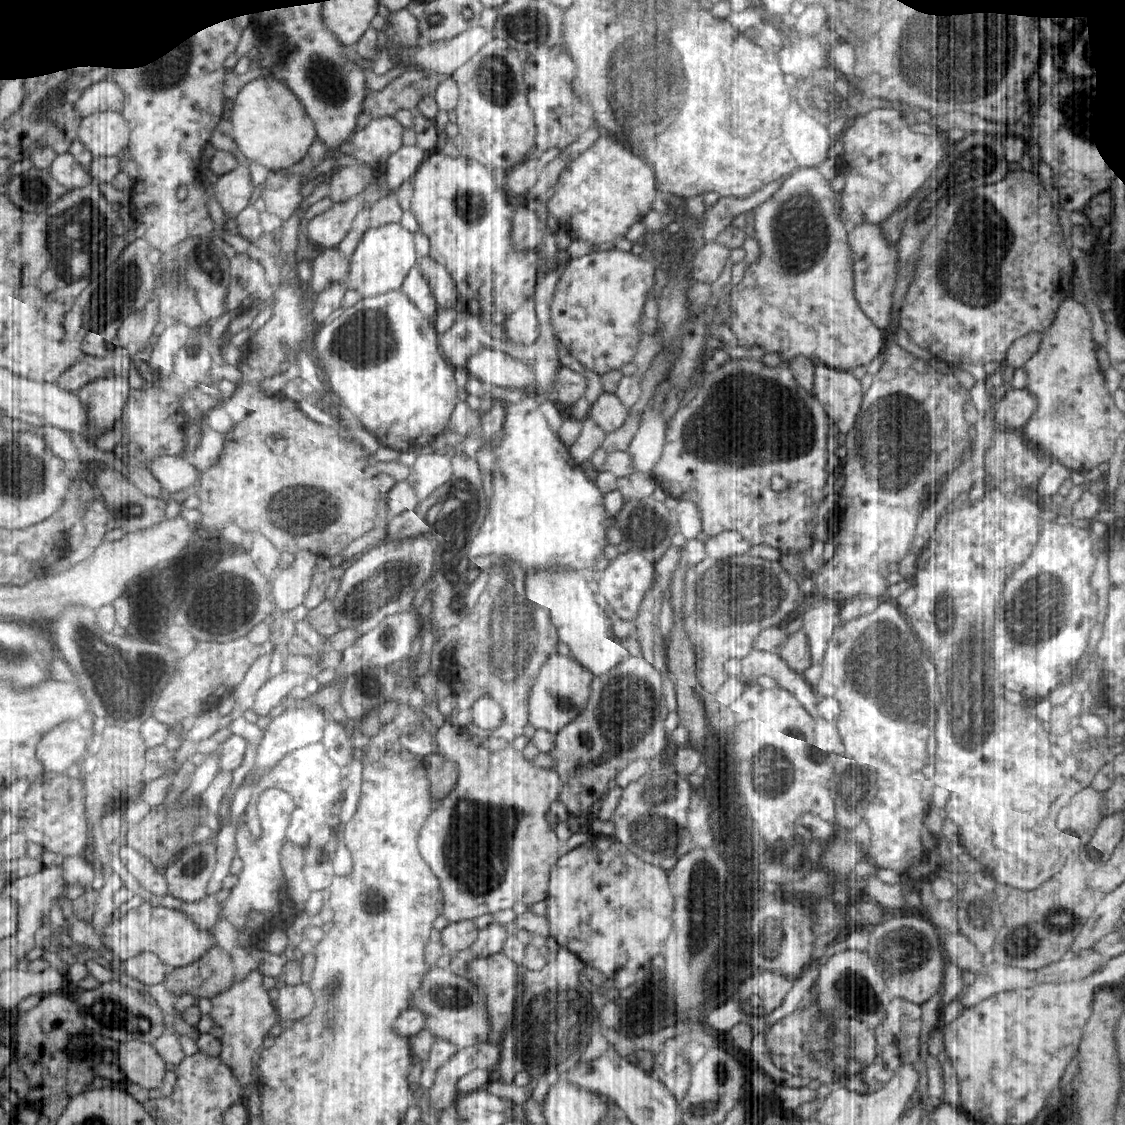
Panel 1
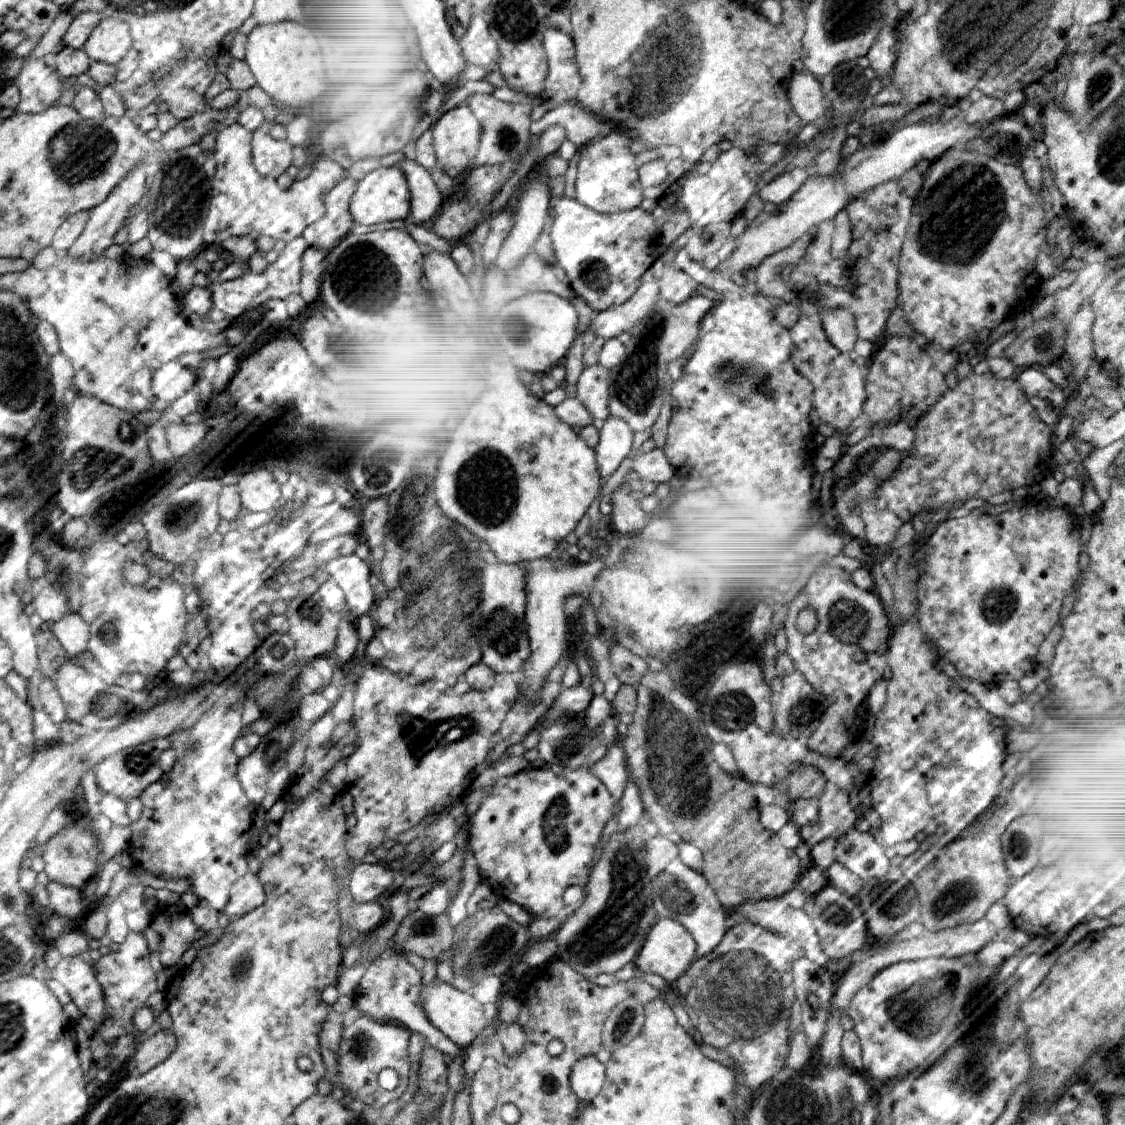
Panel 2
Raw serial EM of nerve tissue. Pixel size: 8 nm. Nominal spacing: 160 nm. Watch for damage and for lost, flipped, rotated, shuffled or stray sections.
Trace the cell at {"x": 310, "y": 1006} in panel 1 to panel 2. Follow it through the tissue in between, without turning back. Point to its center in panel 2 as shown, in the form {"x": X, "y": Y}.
{"x": 248, "y": 895}

